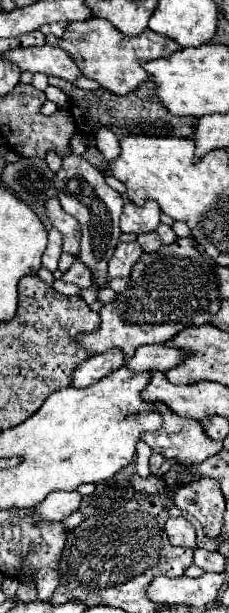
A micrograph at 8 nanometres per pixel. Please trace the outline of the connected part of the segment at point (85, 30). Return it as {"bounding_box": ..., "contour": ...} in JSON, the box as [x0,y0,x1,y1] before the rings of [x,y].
{"bounding_box":[46,18,180,96],"contour":[[[102,18],[72,22],[66,28],[62,38],[56,38],[54,34],[48,34],[46,42],[66,50],[70,54],[70,58],[76,62],[76,66],[80,68],[82,76],[96,80],[102,88],[106,88],[114,94],[120,94],[120,96],[132,92],[134,88],[138,88],[138,84],[142,84],[150,78],[148,72],[142,68],[142,64],[146,60],[170,56],[180,48],[178,42],[174,42],[172,38],[160,36],[152,30],[144,30],[140,36],[124,36],[108,20],[102,20]]]}

